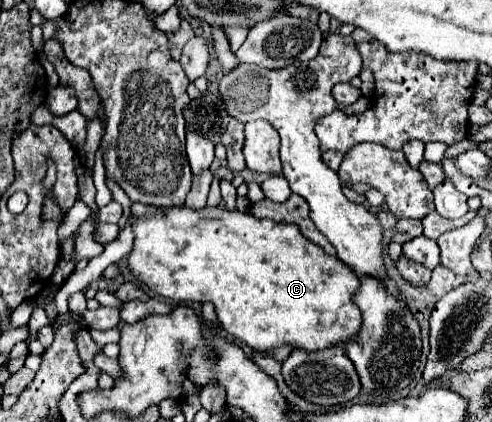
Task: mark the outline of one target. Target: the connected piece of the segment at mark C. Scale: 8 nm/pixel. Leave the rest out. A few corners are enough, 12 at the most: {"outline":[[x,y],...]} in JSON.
{"outline":[[137,217],[131,273],[253,351],[361,331],[359,277],[295,223]]}

